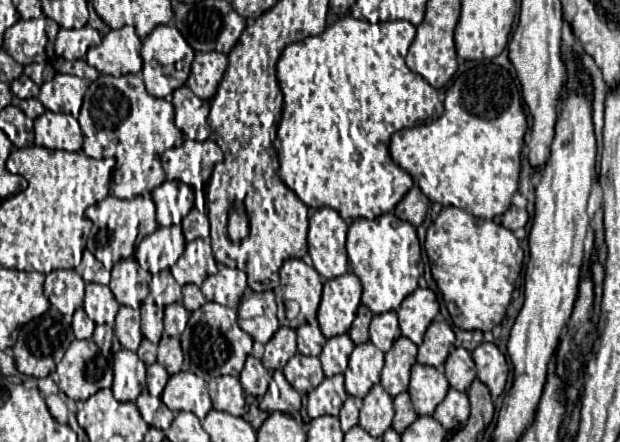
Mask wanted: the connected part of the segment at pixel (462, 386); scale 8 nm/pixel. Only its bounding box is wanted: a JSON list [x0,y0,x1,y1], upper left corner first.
[445,347,477,391]

